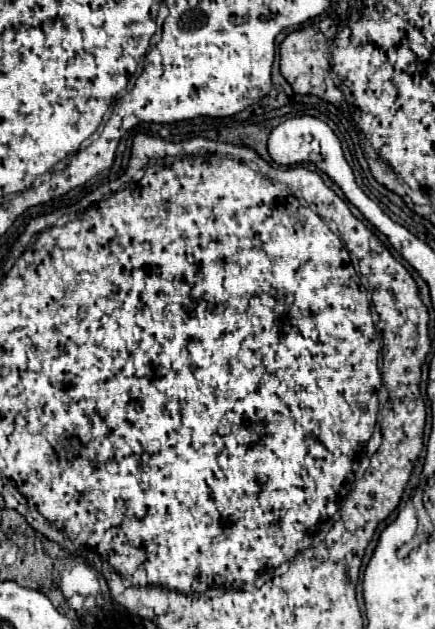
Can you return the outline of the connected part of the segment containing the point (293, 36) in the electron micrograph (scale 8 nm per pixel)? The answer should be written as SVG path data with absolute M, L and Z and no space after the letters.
M321 21L321 23L313 23L309 27L297 29L293 33L289 33L283 43L281 43L281 75L287 79L287 83L293 87L295 93L299 95L317 95L333 105L339 105L343 95L341 91L335 87L329 71L329 39L333 37L333 33L329 33L329 21Z

